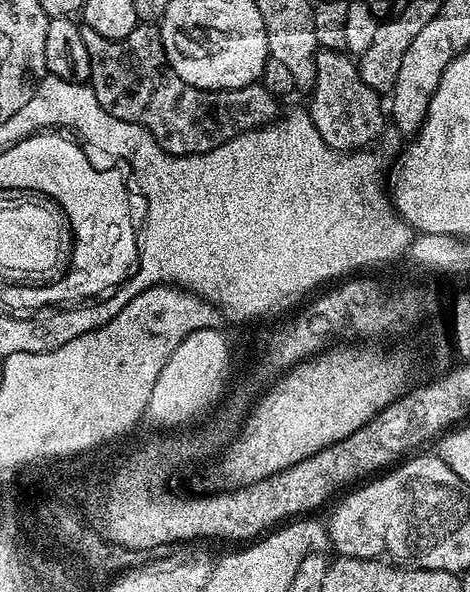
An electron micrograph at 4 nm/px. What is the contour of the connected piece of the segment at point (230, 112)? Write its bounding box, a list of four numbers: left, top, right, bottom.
[81,22,280,156]

